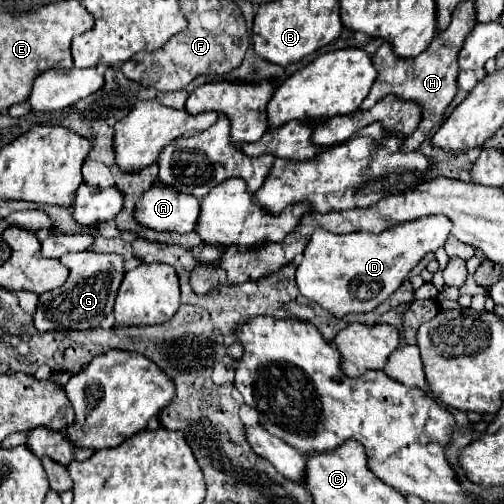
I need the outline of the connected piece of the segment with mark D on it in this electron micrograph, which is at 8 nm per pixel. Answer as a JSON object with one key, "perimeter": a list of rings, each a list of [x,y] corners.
{"perimeter":[[[427,216],[427,218],[407,222],[407,224],[399,224],[391,230],[385,230],[383,234],[369,234],[369,232],[335,234],[335,232],[317,230],[311,242],[307,244],[303,258],[297,266],[297,286],[305,298],[317,302],[319,306],[329,310],[337,318],[343,318],[349,312],[369,312],[377,308],[383,300],[387,300],[401,286],[407,274],[417,266],[417,262],[427,252],[435,252],[437,248],[445,244],[453,228],[451,224],[453,222],[445,216]]]}

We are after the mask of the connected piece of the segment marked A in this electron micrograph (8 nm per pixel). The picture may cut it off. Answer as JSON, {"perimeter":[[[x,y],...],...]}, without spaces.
{"perimeter":[[[153,186],[135,208],[135,220],[153,230],[195,230],[201,206],[197,198],[185,196],[169,186]]]}

